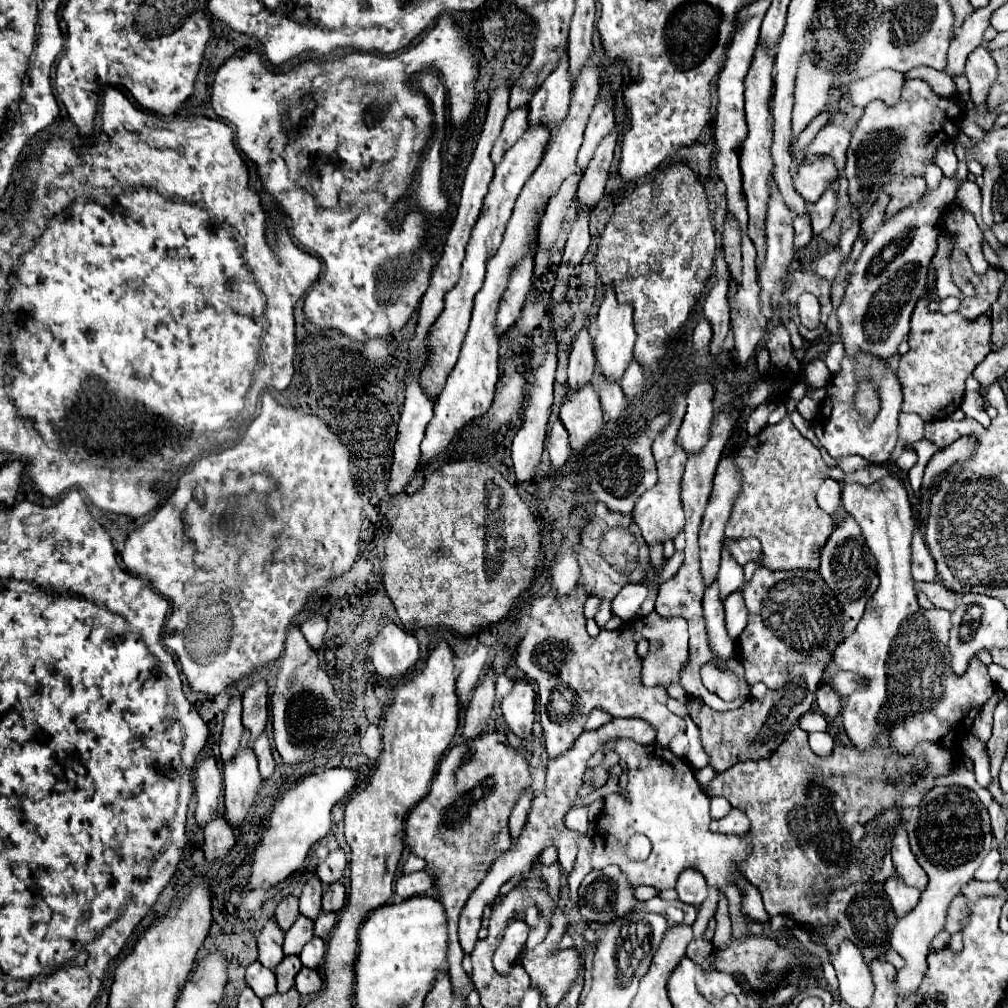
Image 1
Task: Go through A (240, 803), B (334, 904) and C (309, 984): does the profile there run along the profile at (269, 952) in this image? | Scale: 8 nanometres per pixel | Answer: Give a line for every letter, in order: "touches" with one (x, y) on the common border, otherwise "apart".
A: apart
B: apart
C: apart

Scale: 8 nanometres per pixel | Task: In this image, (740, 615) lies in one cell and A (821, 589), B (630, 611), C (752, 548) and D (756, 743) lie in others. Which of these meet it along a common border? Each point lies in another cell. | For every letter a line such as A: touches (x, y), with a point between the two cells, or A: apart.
A: touches (747, 613)
B: apart
C: apart
D: apart

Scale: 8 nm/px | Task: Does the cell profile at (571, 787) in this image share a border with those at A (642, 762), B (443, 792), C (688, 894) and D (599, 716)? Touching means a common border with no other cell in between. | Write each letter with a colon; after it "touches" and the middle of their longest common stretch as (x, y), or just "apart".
A: touches (630, 740)
B: touches (470, 895)
C: apart
D: touches (599, 726)

